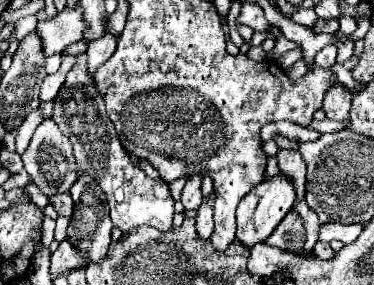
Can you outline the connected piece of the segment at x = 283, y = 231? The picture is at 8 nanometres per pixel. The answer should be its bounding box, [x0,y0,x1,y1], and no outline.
[265,212,305,252]

